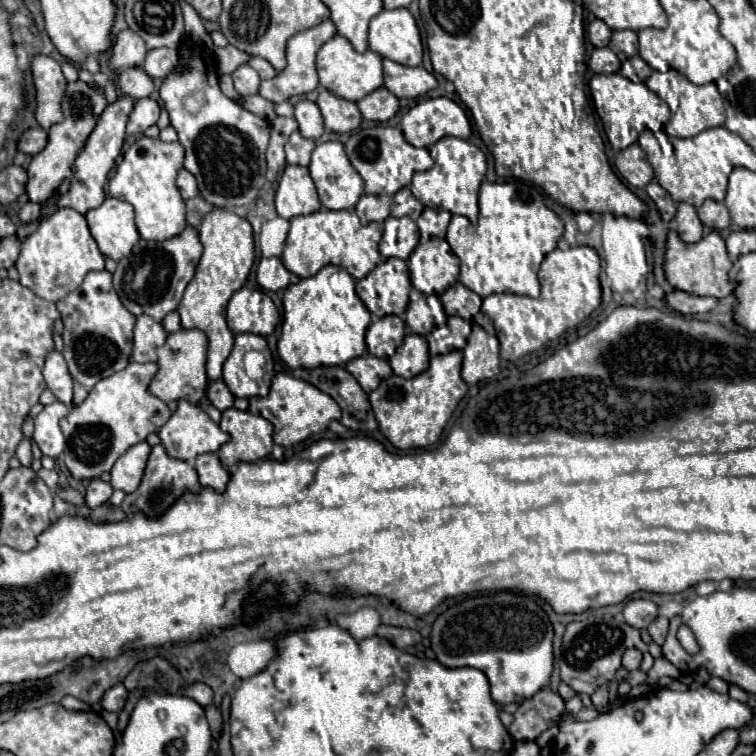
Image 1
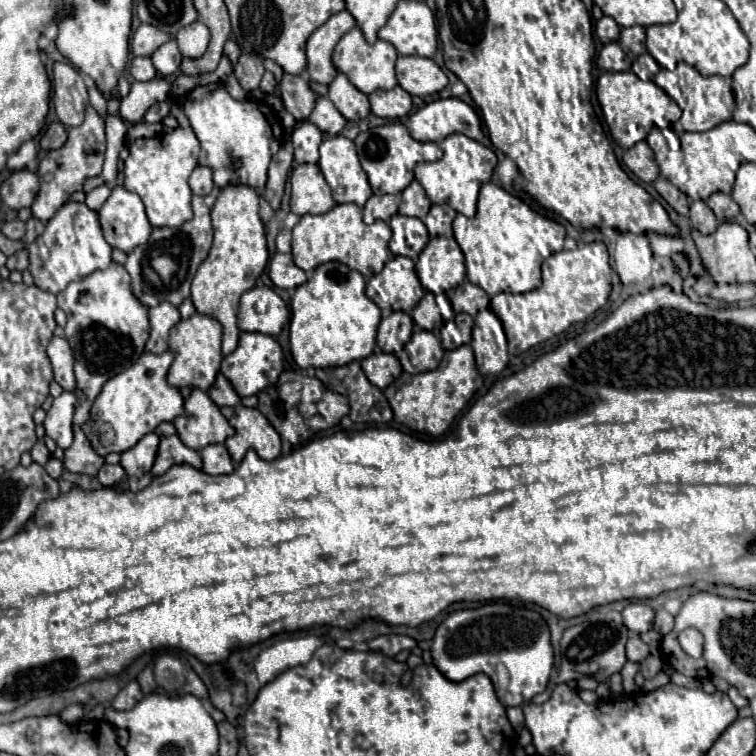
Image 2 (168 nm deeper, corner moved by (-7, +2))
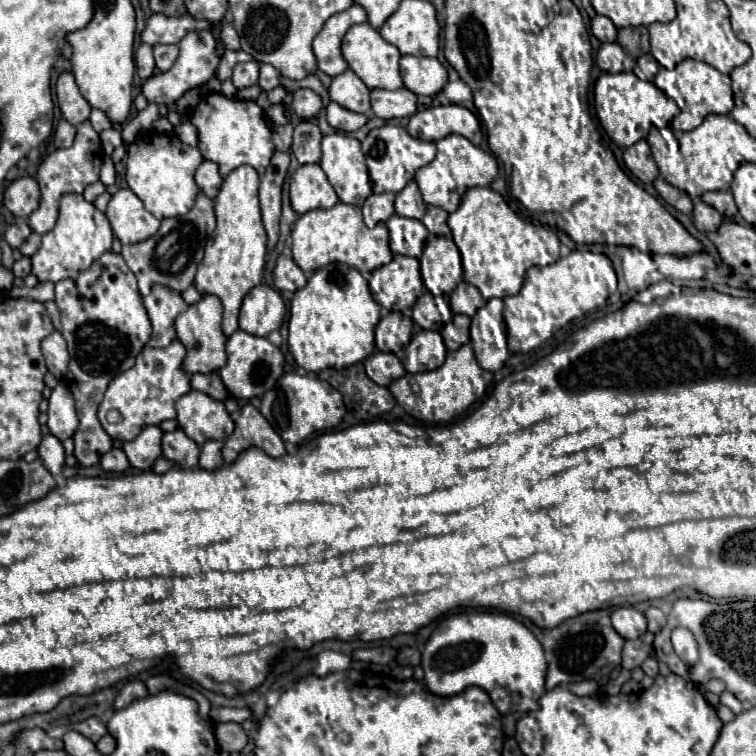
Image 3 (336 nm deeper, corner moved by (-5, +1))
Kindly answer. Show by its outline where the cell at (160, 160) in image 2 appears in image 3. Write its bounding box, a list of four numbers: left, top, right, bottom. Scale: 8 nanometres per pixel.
[126,134,202,220]

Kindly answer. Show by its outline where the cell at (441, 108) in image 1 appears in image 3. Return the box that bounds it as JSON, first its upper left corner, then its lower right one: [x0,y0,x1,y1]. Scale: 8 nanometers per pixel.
[408,104,480,144]

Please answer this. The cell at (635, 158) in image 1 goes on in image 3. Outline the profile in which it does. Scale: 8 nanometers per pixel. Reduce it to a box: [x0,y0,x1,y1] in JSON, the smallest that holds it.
[624,140,658,182]

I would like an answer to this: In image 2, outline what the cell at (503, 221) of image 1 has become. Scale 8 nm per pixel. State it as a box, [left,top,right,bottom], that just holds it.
[454,183,566,297]

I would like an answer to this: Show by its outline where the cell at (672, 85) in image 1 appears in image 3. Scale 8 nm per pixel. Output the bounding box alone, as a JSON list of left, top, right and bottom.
[654,58,734,131]

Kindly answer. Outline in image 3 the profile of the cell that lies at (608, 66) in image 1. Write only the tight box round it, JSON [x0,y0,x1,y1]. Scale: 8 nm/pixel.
[596,42,626,72]

